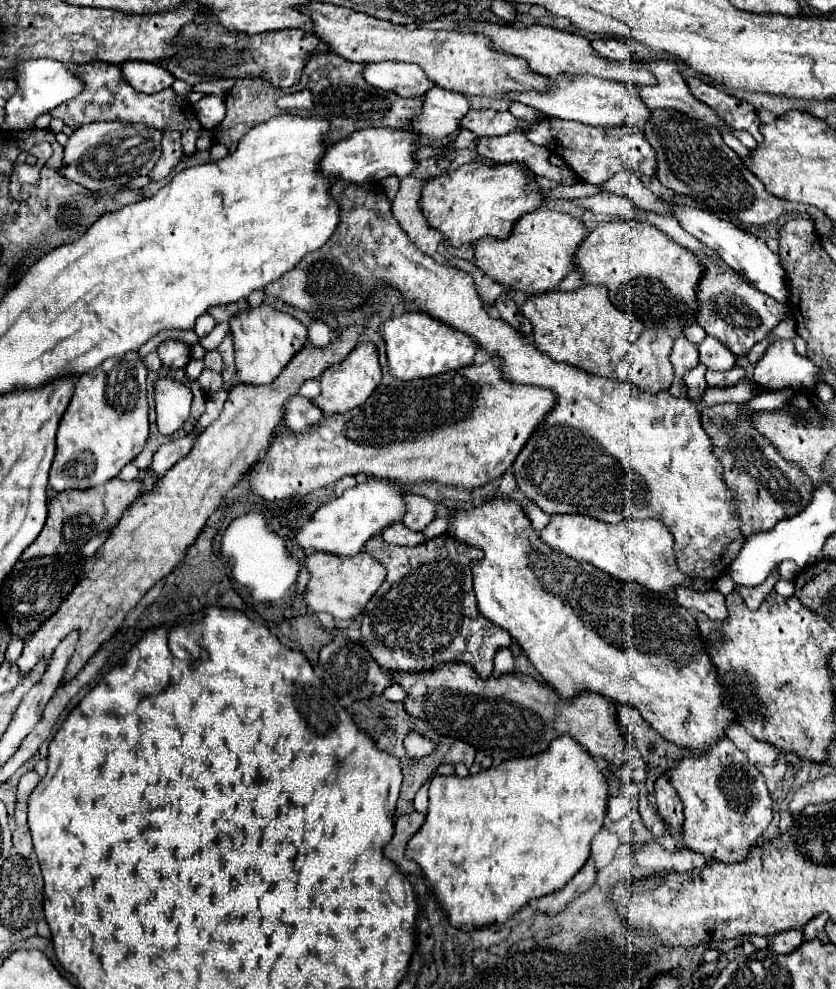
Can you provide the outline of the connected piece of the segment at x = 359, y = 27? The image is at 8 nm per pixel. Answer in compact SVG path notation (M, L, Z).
M308 3L300 7L302 13L306 13L312 19L312 31L316 37L320 37L336 55L356 61L356 63L368 63L368 61L406 61L416 63L424 69L424 73L440 87L448 91L458 91L464 95L488 95L494 99L504 99L504 91L528 91L528 89L544 89L548 87L548 81L544 75L536 75L534 71L528 71L528 63L520 59L512 59L510 55L500 55L490 49L488 37L478 33L466 33L466 31L430 31L422 27L406 27L406 25L394 25L390 21L382 21L358 11L352 11L348 7L336 7L328 3Z

